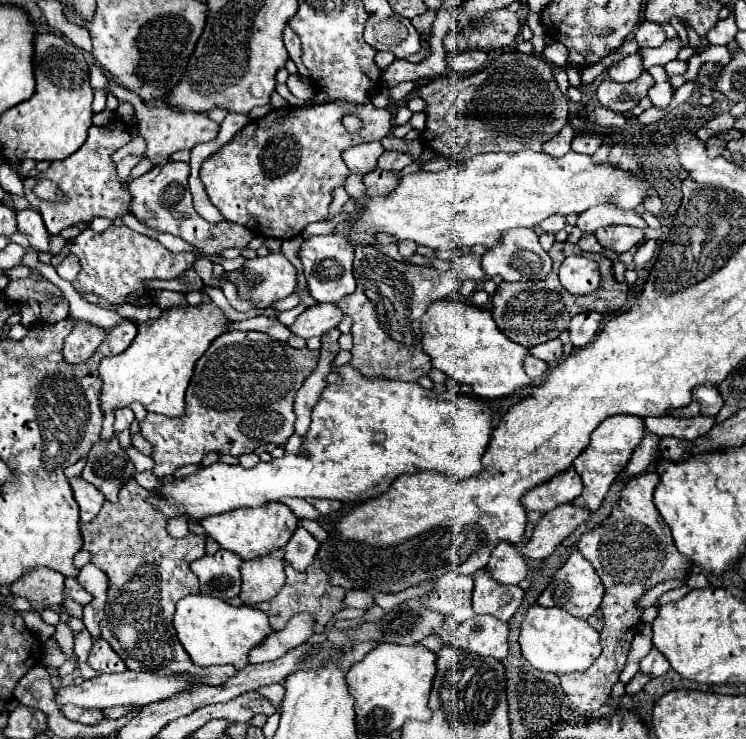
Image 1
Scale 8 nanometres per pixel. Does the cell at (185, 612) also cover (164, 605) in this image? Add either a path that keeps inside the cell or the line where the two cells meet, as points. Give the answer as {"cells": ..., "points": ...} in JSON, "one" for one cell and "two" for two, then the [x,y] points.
{"cells":"two","points":[[200,594],[184,596],[176,604],[173,627],[176,629],[178,640],[180,640],[184,650],[188,652],[196,666],[232,665],[237,669]]}

